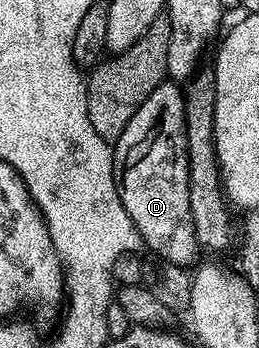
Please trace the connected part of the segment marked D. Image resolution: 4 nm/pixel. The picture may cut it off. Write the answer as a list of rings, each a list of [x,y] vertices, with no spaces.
[[[163,81],[132,115],[124,135],[113,146],[114,178],[118,181],[120,199],[126,216],[132,219],[137,236],[142,237],[167,262],[189,266],[190,260],[200,252],[196,227],[192,223],[192,207],[188,203],[188,147],[186,146],[186,95],[181,84]]]

